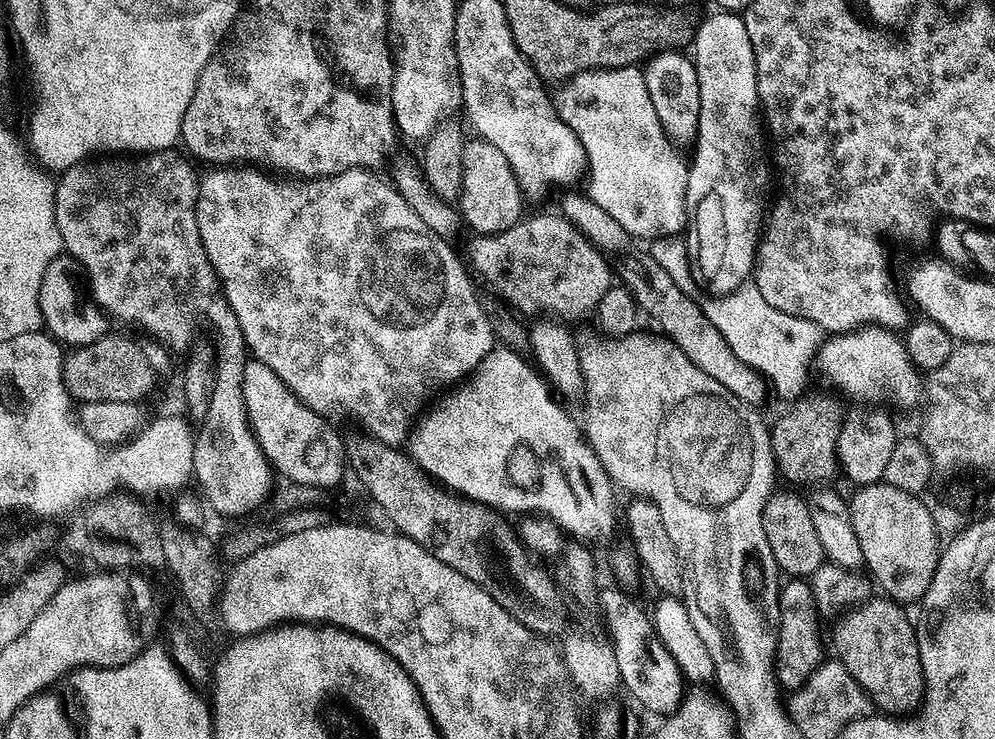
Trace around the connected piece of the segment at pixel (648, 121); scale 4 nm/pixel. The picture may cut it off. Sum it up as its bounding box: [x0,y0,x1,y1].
[556,67,690,241]

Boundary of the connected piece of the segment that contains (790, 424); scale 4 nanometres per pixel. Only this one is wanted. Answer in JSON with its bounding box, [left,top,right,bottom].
[770,394,844,484]

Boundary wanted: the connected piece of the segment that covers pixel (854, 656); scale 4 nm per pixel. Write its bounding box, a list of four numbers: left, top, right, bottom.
[830,598,924,718]

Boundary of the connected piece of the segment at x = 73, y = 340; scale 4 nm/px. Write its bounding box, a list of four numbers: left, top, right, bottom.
[38,254,109,348]

